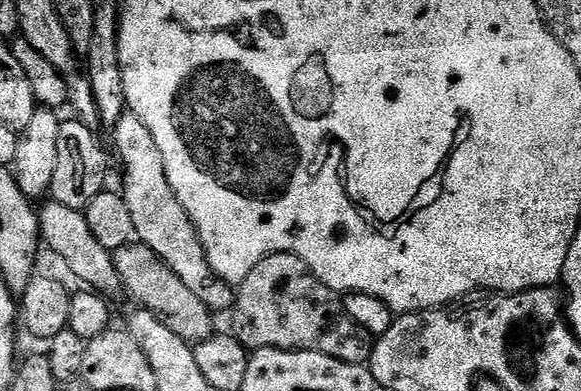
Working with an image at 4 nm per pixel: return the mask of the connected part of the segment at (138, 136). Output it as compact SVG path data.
M128 112L121 115L113 127L113 146L117 149L117 158L125 169L125 187L123 193L127 200L127 209L131 211L134 235L140 245L151 248L199 300L208 306L210 311L225 310L234 305L235 290L230 283L222 282L214 274L205 259L205 249L197 235L197 229L187 216L183 204L175 196L171 184L167 180L167 172L163 168L163 156L159 152L159 144L155 144L155 136L151 136L151 128L139 120L139 116Z

